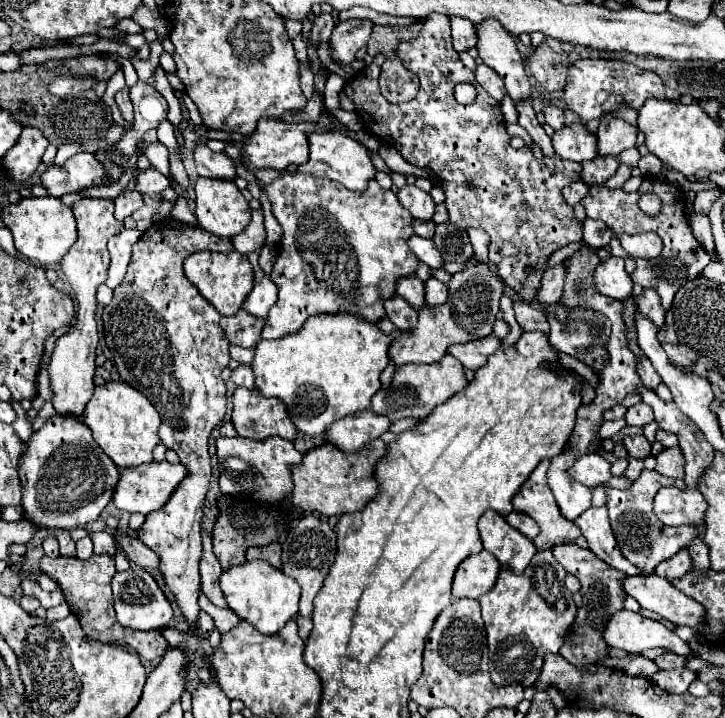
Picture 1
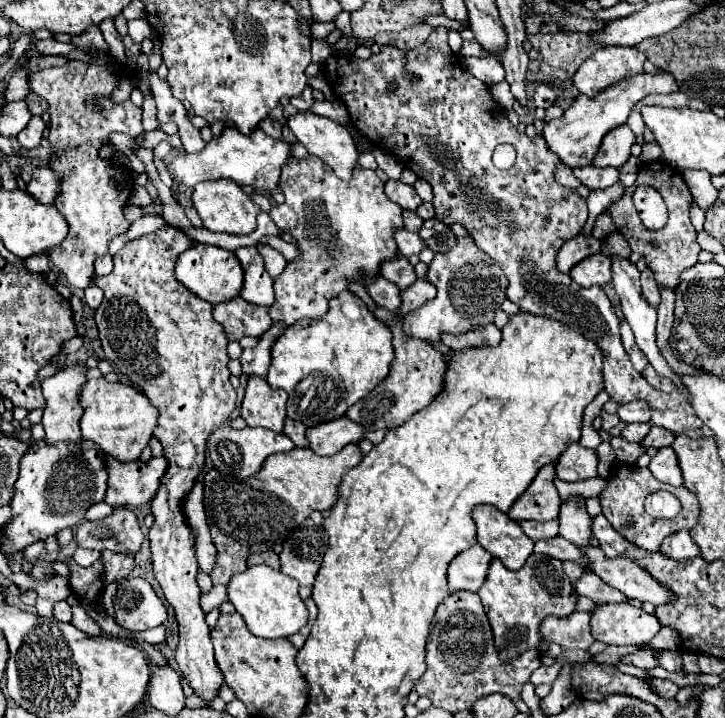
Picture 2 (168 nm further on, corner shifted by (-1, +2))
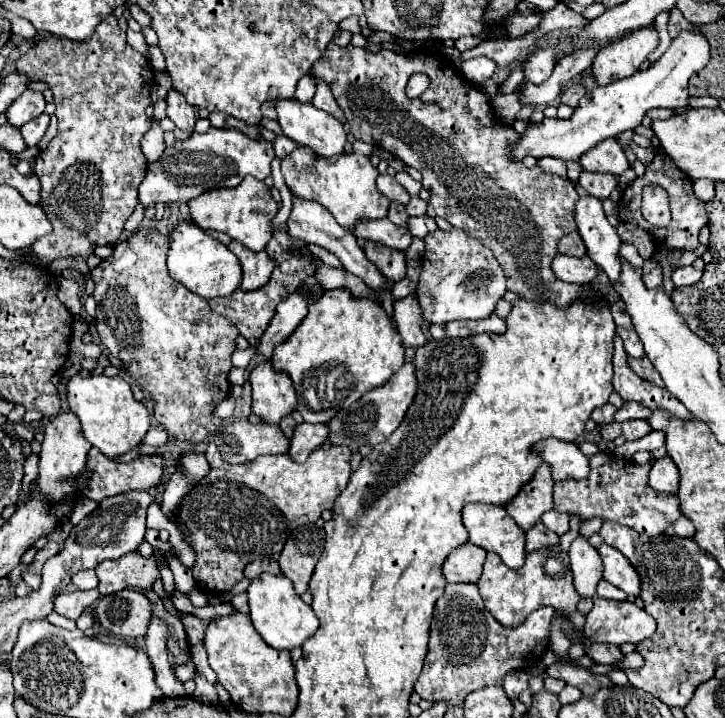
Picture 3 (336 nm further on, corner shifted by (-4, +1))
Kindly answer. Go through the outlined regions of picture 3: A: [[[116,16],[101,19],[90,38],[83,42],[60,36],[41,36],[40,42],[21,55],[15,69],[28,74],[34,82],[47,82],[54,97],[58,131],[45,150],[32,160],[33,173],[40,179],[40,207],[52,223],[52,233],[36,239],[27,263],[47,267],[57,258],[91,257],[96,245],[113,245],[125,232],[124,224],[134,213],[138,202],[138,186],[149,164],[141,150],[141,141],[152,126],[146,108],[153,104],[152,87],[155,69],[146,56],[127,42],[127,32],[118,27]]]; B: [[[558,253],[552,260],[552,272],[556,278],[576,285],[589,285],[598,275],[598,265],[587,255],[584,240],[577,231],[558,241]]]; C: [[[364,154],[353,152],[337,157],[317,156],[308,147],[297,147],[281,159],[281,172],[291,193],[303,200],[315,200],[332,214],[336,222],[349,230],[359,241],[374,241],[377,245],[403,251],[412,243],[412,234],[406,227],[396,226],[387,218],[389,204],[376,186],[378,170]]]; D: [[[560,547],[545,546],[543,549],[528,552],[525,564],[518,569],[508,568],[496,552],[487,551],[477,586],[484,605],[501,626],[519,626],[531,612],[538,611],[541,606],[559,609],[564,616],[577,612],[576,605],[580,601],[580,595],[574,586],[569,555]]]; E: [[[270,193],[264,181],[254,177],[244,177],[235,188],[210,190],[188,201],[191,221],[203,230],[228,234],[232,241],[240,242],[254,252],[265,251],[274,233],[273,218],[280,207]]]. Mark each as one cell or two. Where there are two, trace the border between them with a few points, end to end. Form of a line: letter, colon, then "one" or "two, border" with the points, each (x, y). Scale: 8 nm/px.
A: one
B: two, border (558, 253), (578, 257), (586, 255)
C: two, border (386, 217), (373, 219), (362, 217), (351, 230)
D: one
E: one

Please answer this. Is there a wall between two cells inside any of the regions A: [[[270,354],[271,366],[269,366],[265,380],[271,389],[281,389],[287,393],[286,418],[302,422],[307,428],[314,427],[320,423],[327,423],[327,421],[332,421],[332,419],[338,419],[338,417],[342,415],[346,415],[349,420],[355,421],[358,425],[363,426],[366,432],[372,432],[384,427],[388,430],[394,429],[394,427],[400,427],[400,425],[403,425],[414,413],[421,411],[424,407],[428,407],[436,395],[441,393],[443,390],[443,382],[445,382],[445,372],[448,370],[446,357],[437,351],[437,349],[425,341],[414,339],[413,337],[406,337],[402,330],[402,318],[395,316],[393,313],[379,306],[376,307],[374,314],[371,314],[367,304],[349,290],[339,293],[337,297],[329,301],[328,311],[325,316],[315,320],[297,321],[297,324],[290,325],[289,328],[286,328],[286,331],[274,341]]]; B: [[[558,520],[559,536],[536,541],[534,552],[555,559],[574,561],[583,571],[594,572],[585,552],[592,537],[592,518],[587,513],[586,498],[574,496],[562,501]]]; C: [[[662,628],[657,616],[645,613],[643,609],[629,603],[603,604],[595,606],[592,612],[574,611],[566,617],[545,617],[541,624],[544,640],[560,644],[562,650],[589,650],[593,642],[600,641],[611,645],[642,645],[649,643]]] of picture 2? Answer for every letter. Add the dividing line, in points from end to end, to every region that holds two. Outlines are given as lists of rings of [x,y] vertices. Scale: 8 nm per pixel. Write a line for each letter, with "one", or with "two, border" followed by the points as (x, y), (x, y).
A: two, border (373, 315), (389, 328), (393, 359), (384, 378), (357, 400), (345, 414)
B: two, border (559, 536), (567, 538), (584, 551)
C: two, border (592, 612), (589, 618), (589, 627), (590, 633), (596, 639)

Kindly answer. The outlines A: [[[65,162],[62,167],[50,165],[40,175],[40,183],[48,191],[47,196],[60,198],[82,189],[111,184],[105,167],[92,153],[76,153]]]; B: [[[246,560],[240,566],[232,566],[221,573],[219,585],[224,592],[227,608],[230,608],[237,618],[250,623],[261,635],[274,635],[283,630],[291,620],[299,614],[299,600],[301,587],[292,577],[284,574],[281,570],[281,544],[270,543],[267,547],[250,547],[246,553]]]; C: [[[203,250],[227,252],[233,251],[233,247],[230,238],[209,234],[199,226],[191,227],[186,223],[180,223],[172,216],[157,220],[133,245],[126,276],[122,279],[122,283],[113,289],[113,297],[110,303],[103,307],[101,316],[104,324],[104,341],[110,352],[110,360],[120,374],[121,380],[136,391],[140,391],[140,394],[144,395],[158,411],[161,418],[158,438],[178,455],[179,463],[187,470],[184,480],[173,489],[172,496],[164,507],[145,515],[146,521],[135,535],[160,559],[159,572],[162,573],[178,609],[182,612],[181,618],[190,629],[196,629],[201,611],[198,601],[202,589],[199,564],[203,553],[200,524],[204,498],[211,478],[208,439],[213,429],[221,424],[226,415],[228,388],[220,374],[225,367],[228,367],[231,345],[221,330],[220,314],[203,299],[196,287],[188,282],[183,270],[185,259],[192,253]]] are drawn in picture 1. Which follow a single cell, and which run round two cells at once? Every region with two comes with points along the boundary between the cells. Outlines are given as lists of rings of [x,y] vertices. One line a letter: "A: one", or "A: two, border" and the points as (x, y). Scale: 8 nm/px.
A: one
B: two, border (247, 561), (252, 559), (267, 560), (274, 567), (280, 569)
C: one

